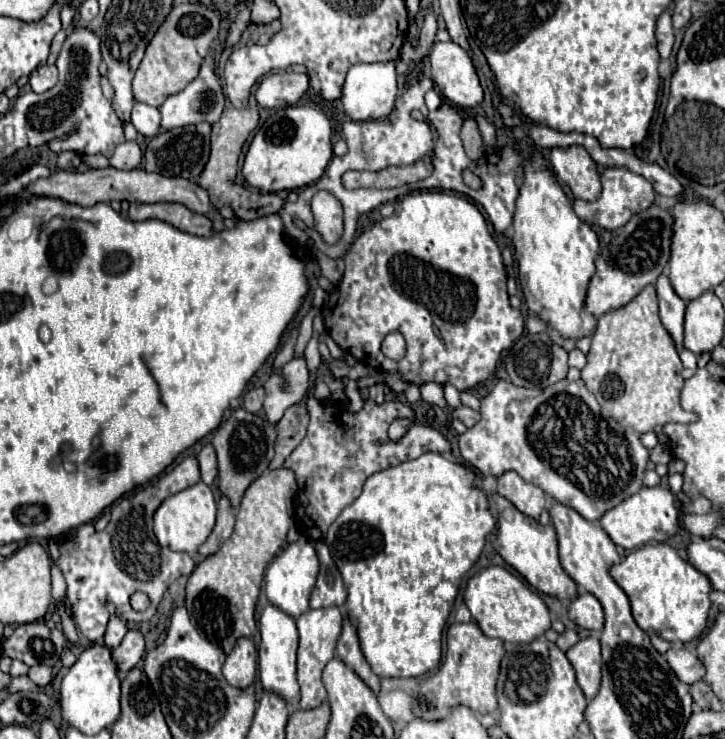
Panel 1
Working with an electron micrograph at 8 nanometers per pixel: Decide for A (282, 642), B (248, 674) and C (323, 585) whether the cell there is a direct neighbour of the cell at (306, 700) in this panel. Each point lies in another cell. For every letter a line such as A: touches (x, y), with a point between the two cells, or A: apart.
A: touches (296, 661)
B: apart
C: touches (327, 606)

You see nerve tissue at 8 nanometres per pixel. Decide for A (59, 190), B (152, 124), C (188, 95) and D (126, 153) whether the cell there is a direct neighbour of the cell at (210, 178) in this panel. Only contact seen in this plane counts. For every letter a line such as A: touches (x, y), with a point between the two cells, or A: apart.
A: touches (207, 193)
B: apart
C: touches (221, 114)
D: apart

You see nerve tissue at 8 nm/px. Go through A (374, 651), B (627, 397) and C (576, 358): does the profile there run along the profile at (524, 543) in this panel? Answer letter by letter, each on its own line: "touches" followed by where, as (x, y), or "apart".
A: touches (495, 524)
B: apart
C: apart

